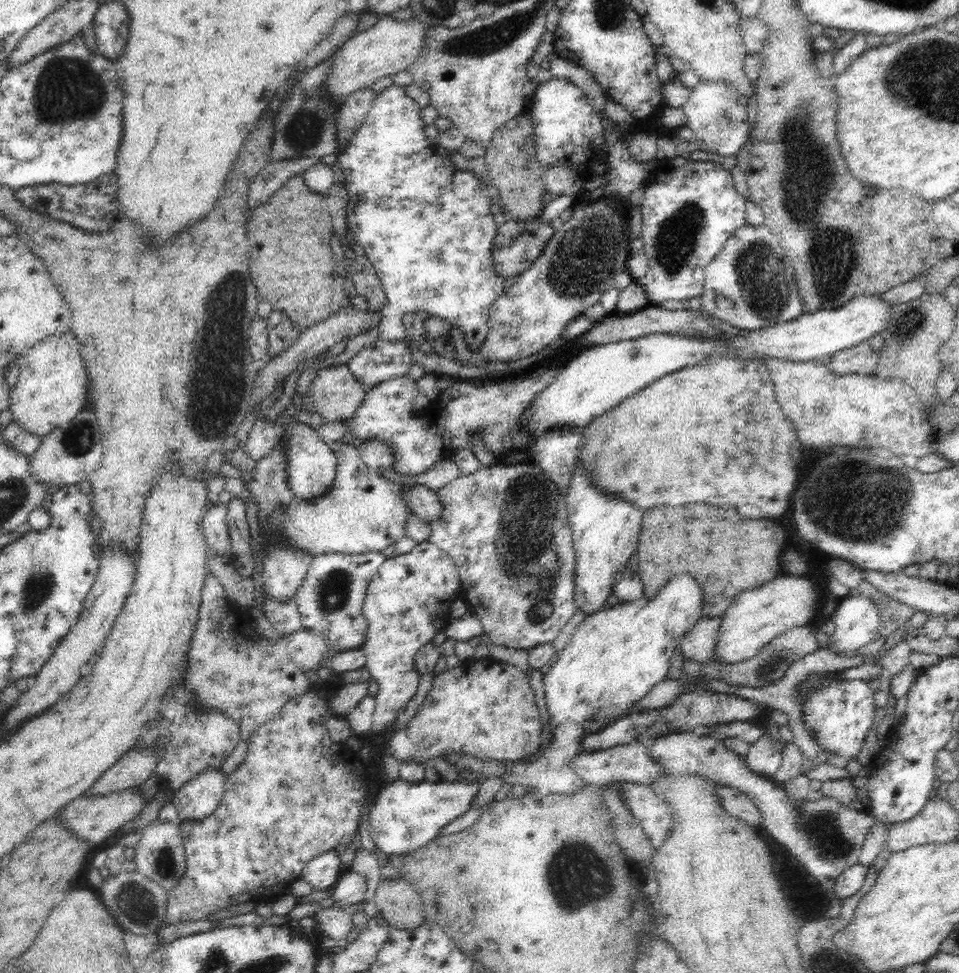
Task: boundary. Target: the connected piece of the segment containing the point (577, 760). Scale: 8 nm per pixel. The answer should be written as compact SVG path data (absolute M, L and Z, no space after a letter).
M650 739L647 743L632 741L628 744L618 745L601 751L582 751L577 754L570 763L572 770L584 779L586 785L607 785L614 782L632 782L642 785L650 785L662 775L668 775L660 765L648 756L649 748L653 743Z

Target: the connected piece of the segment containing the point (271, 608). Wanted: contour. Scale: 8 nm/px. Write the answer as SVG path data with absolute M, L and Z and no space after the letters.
M263 592L264 606L262 612L271 622L272 626L278 629L282 634L292 634L302 630L300 620L300 611L292 599L286 602L278 602L272 599L268 593Z

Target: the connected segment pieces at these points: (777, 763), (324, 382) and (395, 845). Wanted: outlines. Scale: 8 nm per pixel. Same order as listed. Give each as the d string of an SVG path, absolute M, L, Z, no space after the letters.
M760 736L757 742L750 745L745 758L750 772L771 778L782 766L782 750L780 744L770 738Z
M347 364L320 369L306 394L324 422L350 418L362 404L368 389L360 383Z
M402 779L380 786L372 801L369 831L377 850L386 856L410 855L437 838L440 829L474 807L478 781L410 783Z

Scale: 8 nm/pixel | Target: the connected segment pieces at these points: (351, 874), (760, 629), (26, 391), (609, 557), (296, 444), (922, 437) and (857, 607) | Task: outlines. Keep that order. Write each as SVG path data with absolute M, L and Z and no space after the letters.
M345 869L338 880L330 888L331 898L336 902L332 907L340 909L340 906L360 903L364 900L367 891L366 878L358 872Z
M780 573L778 577L760 586L737 594L735 602L722 614L712 661L734 664L748 660L786 630L812 625L810 620L818 614L816 608L820 608L824 603L824 592L820 592L818 585L814 585L816 582L809 576Z
M68 331L64 334L52 334L46 337L44 341L32 346L23 358L17 360L16 364L20 367L20 374L18 374L16 387L9 395L12 421L18 422L18 425L22 425L32 434L44 436L54 428L70 422L84 408L88 396L89 378L81 354L82 348L83 346L77 341L75 335Z
M578 461L565 497L576 551L575 605L576 610L583 610L587 617L606 607L605 603L613 594L615 578L628 564L632 552L637 550L643 521L642 510L594 487Z
M294 417L285 425L282 435L279 439L282 439L286 447L288 484L295 498L312 500L326 494L332 488L337 472L337 457L335 451L330 449L330 444L322 441L316 428L308 427Z
M768 358L763 362L772 374L774 391L778 404L782 406L784 414L792 420L796 428L796 436L804 448L826 448L832 450L836 446L850 446L857 449L879 448L890 450L896 457L926 457L937 453L935 439L932 439L932 426L928 422L928 414L922 408L920 392L914 392L914 388L902 384L900 380L883 380L873 373L837 375L832 373L827 365L819 360L808 362L790 362Z
M851 593L838 602L832 614L835 629L827 648L834 653L852 657L853 652L865 644L878 645L879 610L868 598Z

